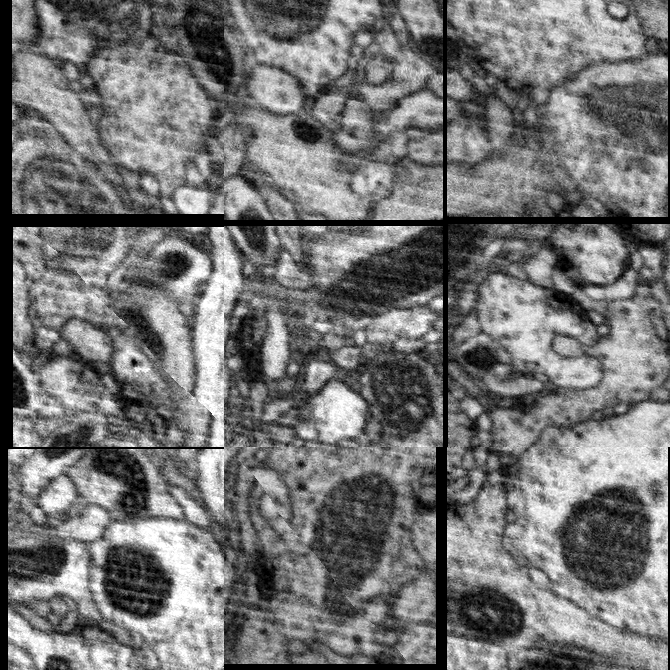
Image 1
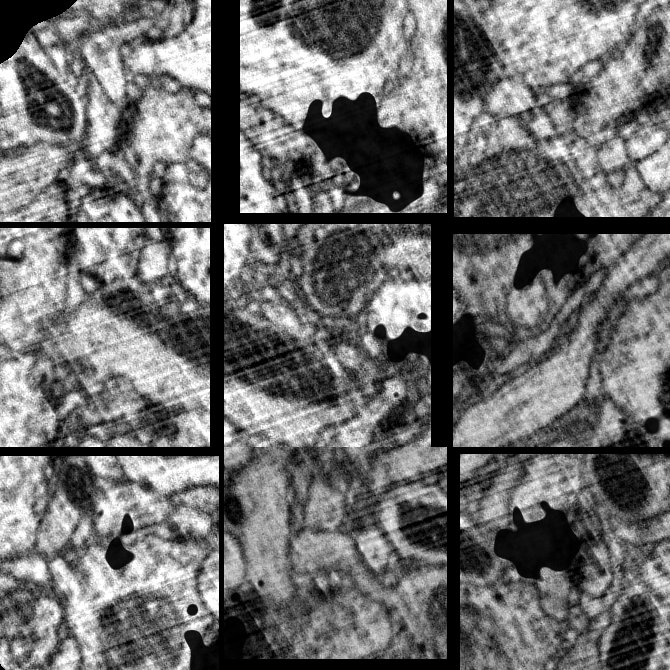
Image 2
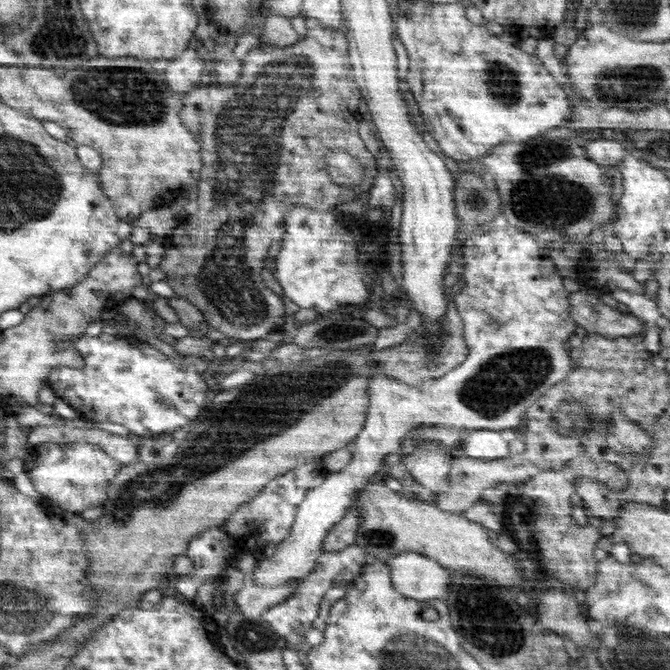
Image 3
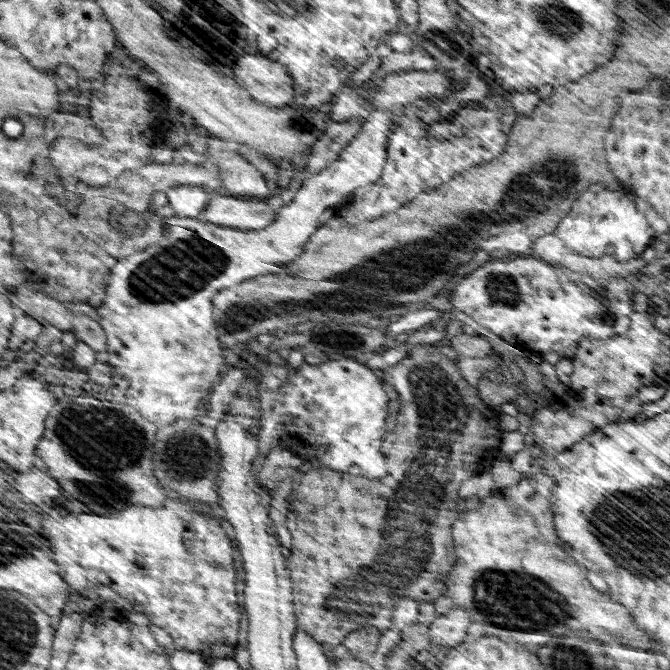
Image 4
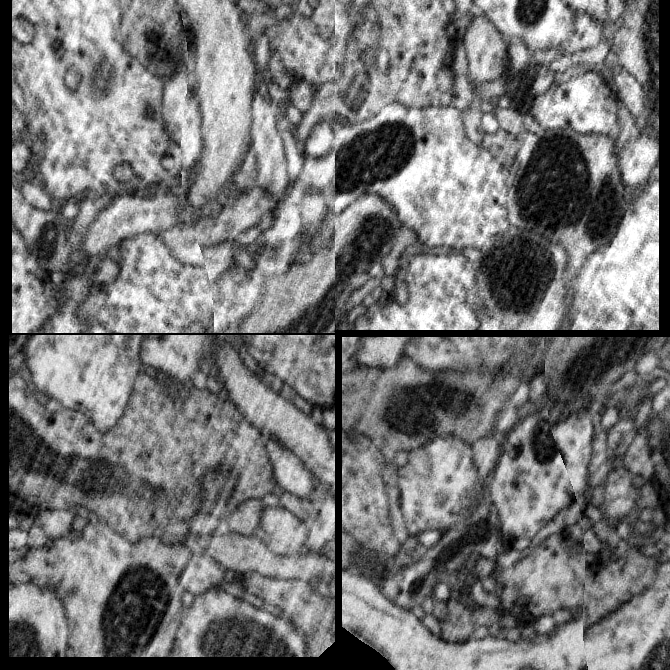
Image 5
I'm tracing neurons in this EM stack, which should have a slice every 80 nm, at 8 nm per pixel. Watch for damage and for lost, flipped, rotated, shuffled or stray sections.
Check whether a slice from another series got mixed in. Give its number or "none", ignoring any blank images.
none

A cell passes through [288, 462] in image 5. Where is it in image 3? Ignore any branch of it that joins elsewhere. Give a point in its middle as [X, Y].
[319, 0]

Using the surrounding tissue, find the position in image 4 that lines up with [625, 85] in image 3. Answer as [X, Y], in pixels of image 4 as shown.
[24, 548]

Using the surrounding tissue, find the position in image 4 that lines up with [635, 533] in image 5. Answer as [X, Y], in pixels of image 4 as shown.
[529, 410]

